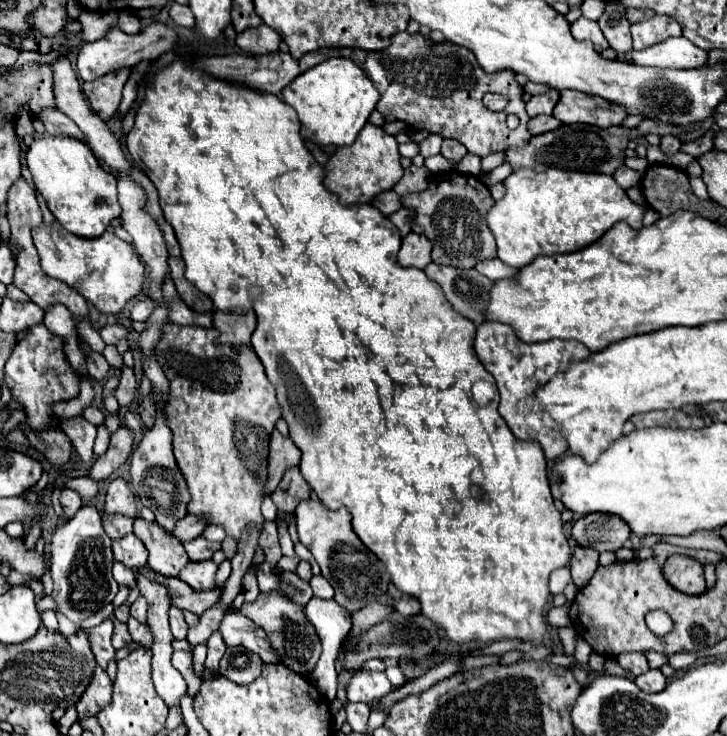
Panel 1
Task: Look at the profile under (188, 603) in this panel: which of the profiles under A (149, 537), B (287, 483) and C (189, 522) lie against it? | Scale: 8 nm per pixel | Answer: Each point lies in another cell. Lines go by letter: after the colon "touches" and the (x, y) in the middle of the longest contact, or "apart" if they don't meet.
A: touches (160, 573)
B: apart
C: apart

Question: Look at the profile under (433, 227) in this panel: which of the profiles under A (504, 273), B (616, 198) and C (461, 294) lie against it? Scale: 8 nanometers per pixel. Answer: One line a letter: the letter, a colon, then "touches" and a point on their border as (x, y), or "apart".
A: touches (485, 259)
B: touches (490, 229)
C: touches (445, 264)

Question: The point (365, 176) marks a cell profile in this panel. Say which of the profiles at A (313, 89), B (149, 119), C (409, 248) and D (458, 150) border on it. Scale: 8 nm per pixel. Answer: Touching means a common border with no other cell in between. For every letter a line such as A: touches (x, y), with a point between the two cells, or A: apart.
A: touches (354, 139)
B: touches (337, 194)
C: apart
D: apart

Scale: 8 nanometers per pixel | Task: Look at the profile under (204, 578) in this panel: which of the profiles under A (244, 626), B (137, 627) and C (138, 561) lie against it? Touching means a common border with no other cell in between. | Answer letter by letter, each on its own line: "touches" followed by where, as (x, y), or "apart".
A: apart
B: apart
C: apart

